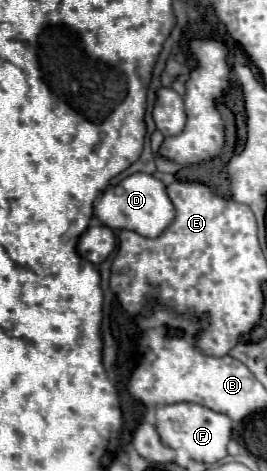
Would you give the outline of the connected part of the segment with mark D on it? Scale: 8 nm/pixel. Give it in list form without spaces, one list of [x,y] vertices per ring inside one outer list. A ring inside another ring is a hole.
[[[134,173],[122,179],[118,185],[108,187],[94,203],[96,217],[110,229],[134,231],[142,237],[158,237],[174,219],[174,207],[166,195],[166,187],[152,175]]]

